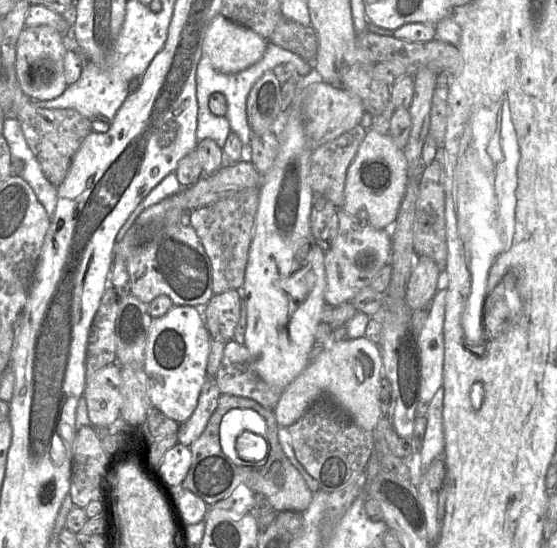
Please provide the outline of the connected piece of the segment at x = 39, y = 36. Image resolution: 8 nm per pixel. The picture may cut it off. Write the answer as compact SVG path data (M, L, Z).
M47 25L26 26L17 41L16 75L23 92L32 100L52 100L60 96L68 84L64 75L64 56L67 49L61 35Z

